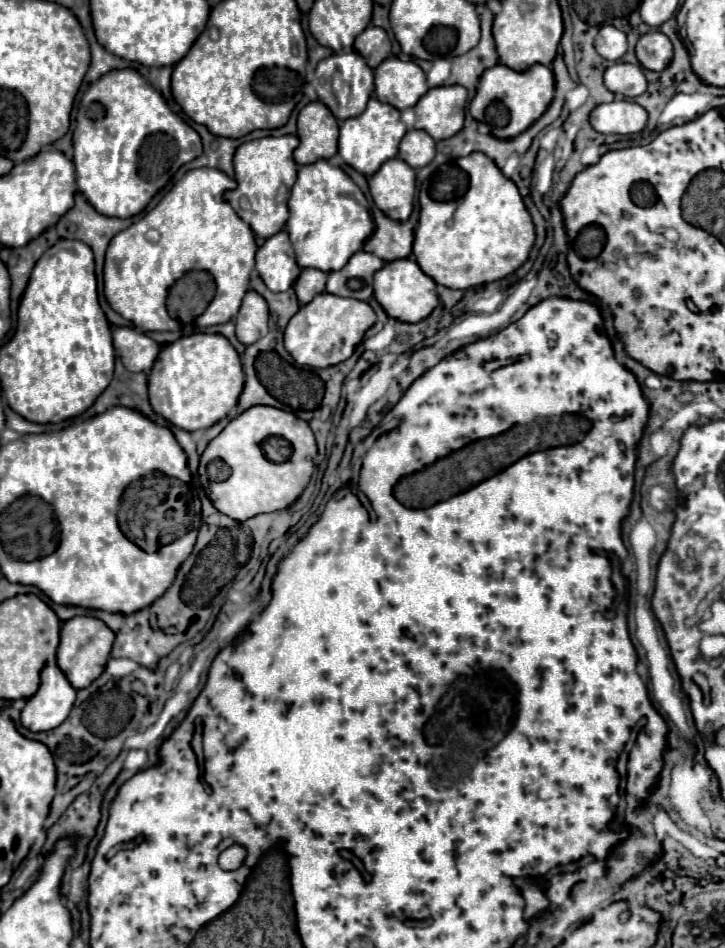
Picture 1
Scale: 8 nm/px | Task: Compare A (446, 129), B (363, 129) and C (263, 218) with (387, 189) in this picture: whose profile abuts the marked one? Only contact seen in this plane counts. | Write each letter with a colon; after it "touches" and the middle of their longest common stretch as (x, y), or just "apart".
A: apart
B: touches (381, 165)
C: apart

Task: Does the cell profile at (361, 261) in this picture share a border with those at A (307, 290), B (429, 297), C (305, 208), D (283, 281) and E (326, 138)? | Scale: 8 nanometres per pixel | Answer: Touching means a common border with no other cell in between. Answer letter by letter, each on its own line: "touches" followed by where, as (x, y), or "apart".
A: touches (326, 282)
B: touches (379, 269)
C: touches (346, 262)
D: apart
E: apart

